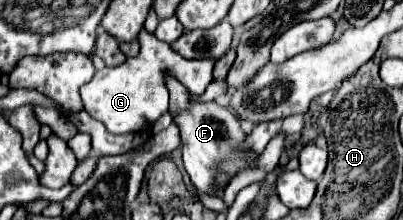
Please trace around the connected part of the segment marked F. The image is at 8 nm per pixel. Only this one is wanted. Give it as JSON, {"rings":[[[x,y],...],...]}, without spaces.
{"rings":[[[166,73],[166,87],[168,87],[170,99],[172,99],[168,113],[172,115],[174,123],[180,129],[182,159],[184,159],[184,167],[190,175],[190,181],[198,191],[220,197],[224,193],[224,189],[210,189],[210,183],[214,183],[214,175],[218,171],[224,171],[230,177],[234,177],[238,171],[242,171],[244,167],[248,167],[256,161],[256,157],[250,161],[244,161],[244,157],[236,151],[236,147],[244,141],[246,133],[240,129],[238,117],[232,111],[228,111],[226,107],[220,107],[218,103],[190,101],[190,93],[186,91],[186,87],[182,87],[182,83],[168,73]]]}

